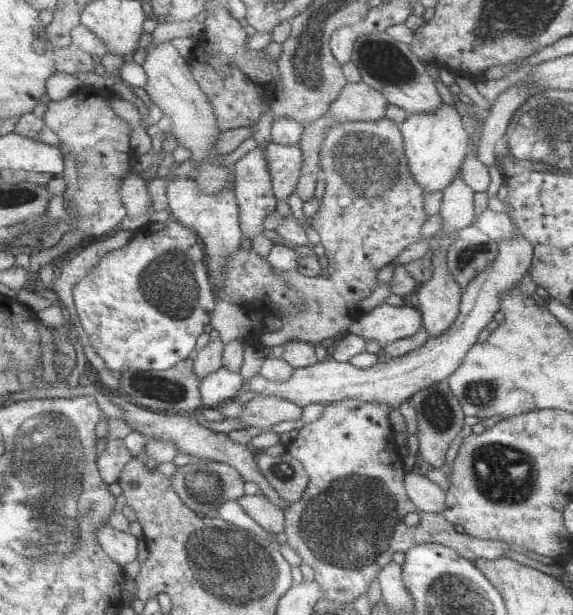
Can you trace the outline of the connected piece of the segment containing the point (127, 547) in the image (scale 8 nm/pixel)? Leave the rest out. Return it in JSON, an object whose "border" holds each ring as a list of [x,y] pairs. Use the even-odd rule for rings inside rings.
{"border":[[[110,523],[98,531],[99,539],[109,552],[121,565],[137,563],[139,559],[139,541],[141,538],[133,533],[119,531]]]}

